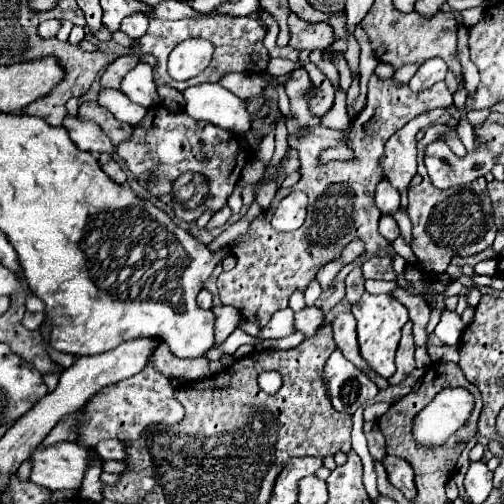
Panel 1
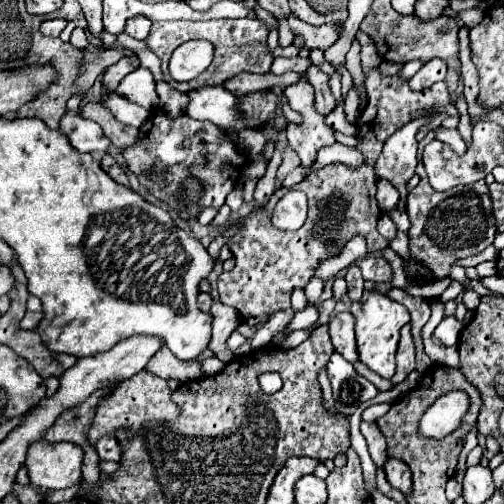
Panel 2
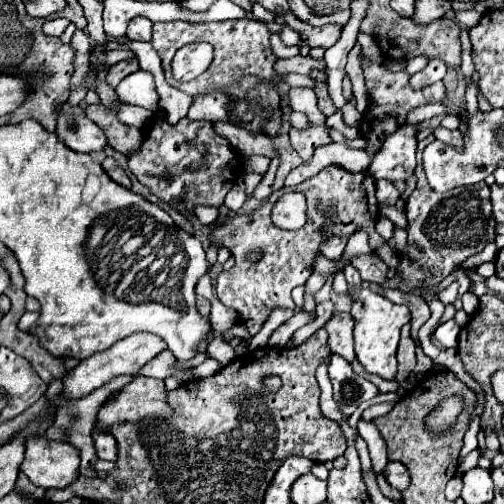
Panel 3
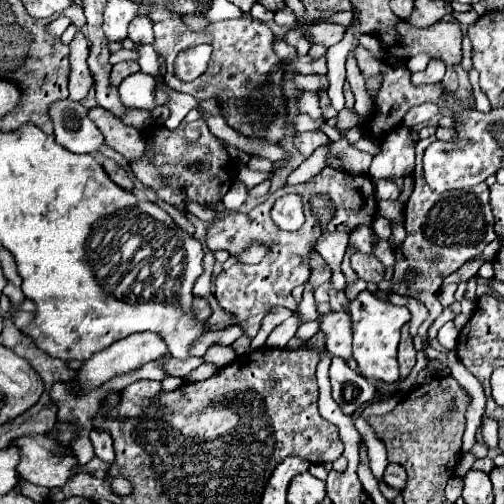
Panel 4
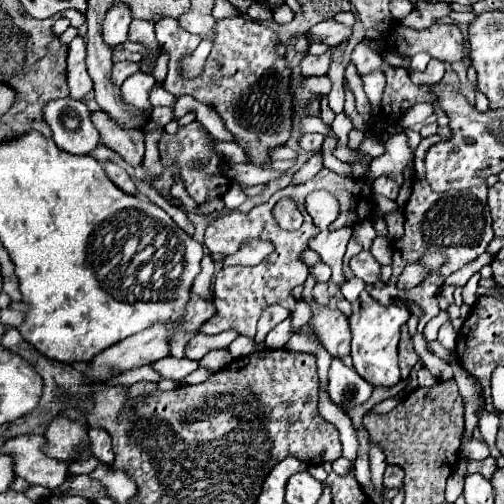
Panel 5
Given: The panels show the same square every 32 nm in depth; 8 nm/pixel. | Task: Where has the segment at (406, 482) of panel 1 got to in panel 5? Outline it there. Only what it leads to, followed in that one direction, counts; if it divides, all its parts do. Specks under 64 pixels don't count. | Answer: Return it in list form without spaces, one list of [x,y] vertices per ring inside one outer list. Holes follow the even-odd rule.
[[[386,466],[384,488],[402,488],[402,482],[404,482],[404,470],[396,466]]]

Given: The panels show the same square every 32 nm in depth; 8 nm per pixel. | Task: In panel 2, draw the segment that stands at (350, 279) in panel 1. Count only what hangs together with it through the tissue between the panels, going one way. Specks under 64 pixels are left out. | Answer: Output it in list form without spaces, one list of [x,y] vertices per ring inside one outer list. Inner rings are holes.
[[[353,266],[348,270],[345,281],[347,283],[347,295],[352,302],[360,300],[364,291],[364,279],[358,267]]]

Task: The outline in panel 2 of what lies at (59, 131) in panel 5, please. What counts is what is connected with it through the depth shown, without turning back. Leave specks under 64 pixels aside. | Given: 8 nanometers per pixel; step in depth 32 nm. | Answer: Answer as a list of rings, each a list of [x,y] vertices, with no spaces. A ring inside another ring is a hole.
[[[66,108],[60,120],[60,132],[68,138],[70,146],[78,152],[106,152],[108,150],[108,138],[104,136],[102,128],[80,116],[80,110],[72,112]]]

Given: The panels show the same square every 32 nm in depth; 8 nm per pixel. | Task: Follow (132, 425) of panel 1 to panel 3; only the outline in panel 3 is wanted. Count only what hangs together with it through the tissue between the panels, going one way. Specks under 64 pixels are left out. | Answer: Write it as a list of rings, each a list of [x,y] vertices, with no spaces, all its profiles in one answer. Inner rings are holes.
[[[138,376],[102,404],[94,432],[104,432],[116,422],[138,422],[144,416],[168,416],[168,412],[172,412],[172,408],[166,404],[164,382]]]

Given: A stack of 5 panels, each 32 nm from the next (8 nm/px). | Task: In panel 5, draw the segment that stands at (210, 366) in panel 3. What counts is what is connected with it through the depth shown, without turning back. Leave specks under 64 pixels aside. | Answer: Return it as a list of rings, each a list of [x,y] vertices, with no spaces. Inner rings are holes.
[[[198,367],[194,372],[190,373],[188,376],[178,381],[176,386],[184,386],[184,385],[196,385],[204,382],[208,376],[212,373],[208,372],[205,368]]]

